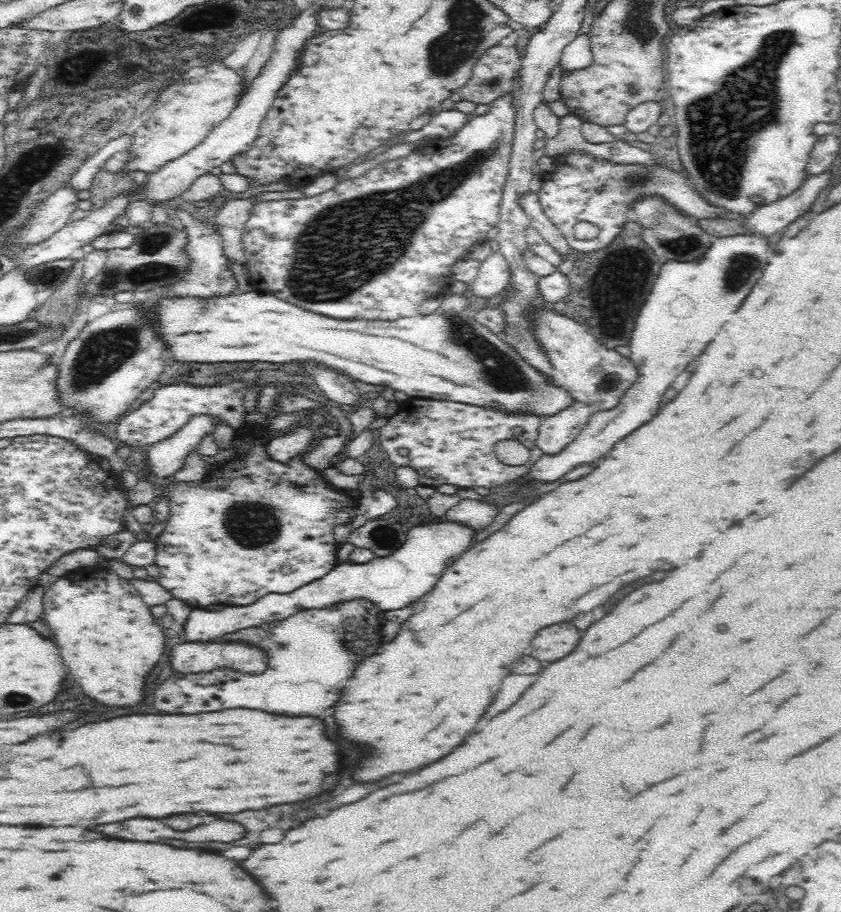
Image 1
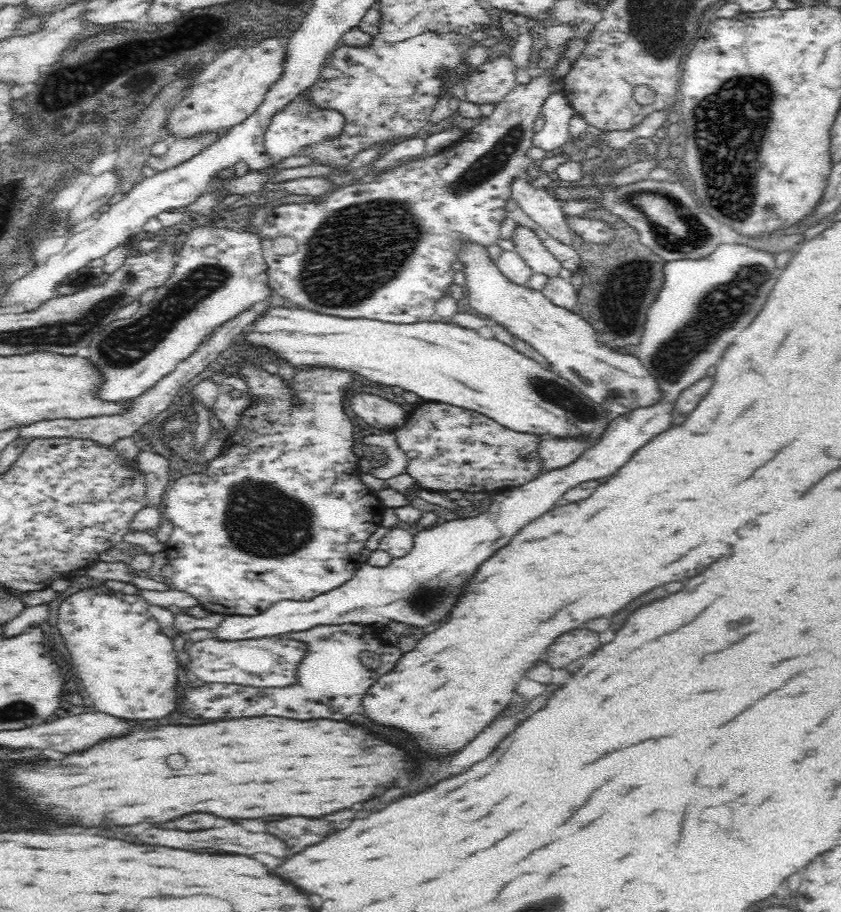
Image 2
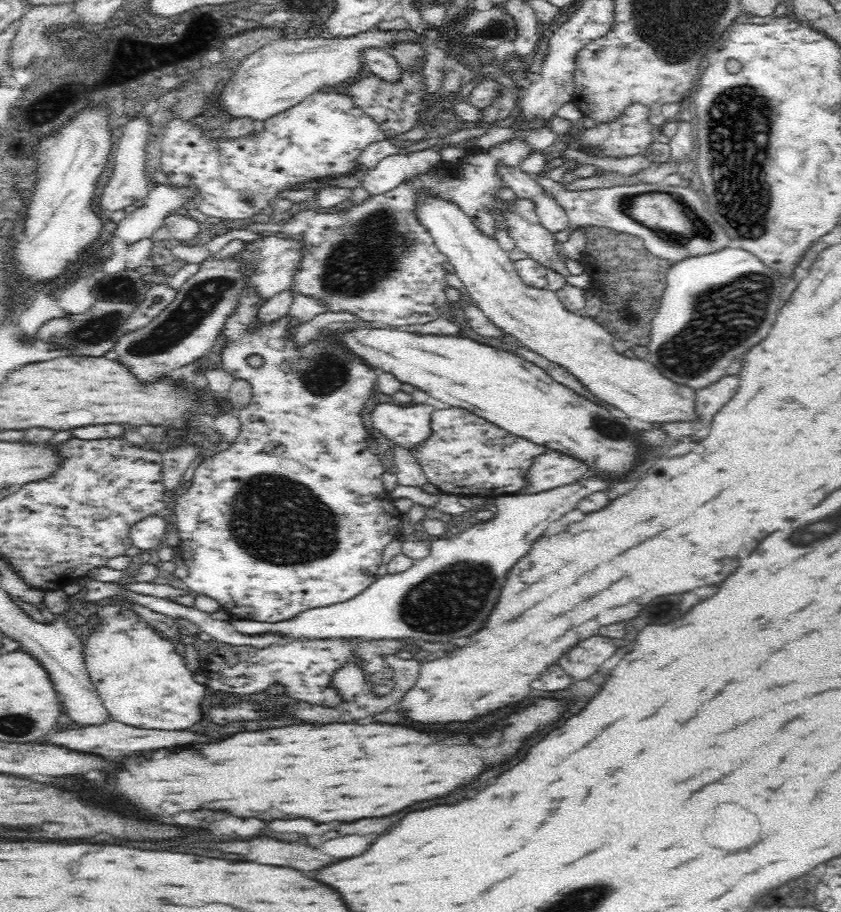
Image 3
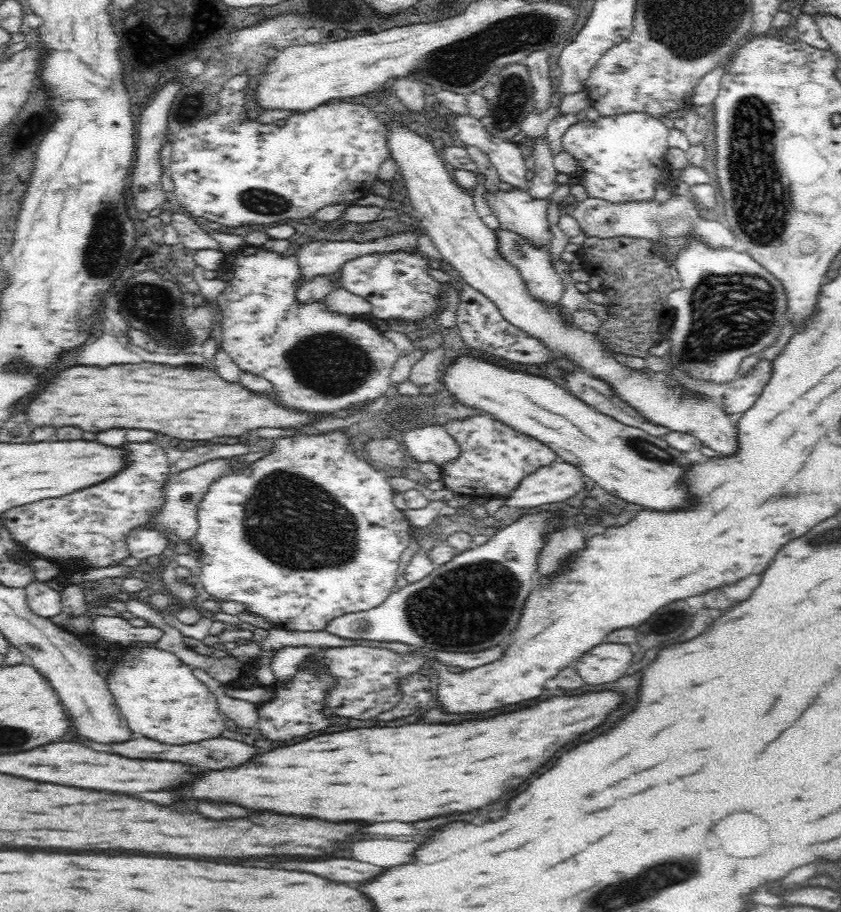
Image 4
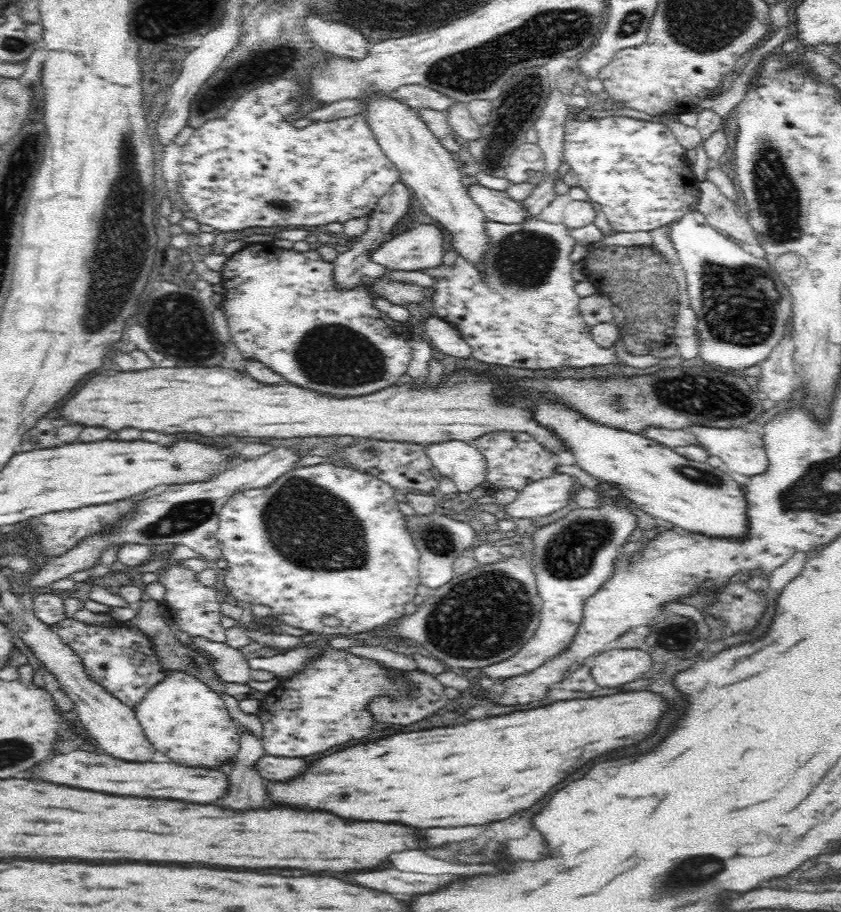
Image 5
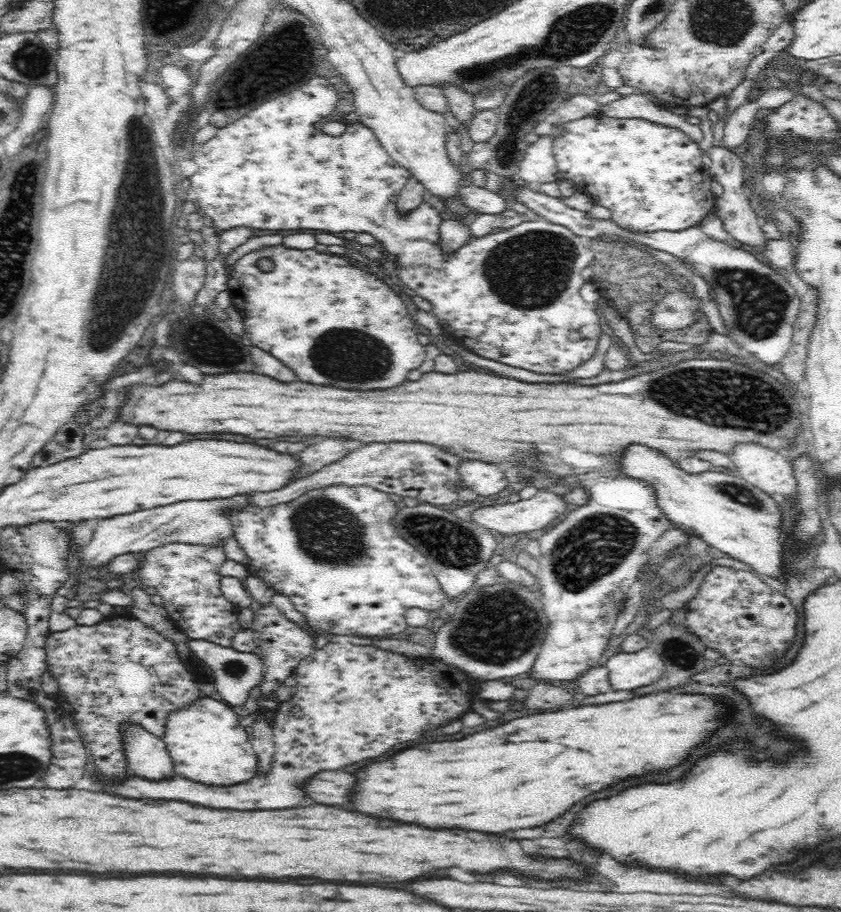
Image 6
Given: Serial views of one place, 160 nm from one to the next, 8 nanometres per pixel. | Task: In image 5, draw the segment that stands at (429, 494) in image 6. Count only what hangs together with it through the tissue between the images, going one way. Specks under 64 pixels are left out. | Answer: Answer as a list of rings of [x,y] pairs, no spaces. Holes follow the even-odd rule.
[[[362,439],[358,444],[346,446],[346,452],[338,454],[342,461],[340,465],[349,466],[351,470],[368,473],[381,478],[396,491],[403,493],[424,492],[432,493],[439,486],[434,482],[441,476],[424,453],[422,444],[408,441],[387,441],[384,439]]]

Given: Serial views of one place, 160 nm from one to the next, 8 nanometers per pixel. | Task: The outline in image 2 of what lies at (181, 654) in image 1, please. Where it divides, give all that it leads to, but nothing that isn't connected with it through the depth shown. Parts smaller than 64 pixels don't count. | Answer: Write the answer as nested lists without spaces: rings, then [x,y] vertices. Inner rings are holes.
[[[280,636],[235,641],[206,639],[193,641],[184,650],[188,654],[187,668],[193,672],[192,679],[206,683],[227,682],[259,687],[275,687],[294,682],[295,666],[305,653],[301,642]]]

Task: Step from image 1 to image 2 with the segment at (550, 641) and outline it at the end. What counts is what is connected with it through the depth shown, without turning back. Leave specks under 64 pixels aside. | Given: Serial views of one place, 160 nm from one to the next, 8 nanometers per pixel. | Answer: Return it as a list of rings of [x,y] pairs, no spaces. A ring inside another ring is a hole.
[[[576,628],[570,632],[560,634],[548,648],[544,654],[544,662],[548,662],[552,668],[564,668],[566,664],[586,658],[596,646],[598,646],[598,638],[592,630],[584,630],[584,628]]]

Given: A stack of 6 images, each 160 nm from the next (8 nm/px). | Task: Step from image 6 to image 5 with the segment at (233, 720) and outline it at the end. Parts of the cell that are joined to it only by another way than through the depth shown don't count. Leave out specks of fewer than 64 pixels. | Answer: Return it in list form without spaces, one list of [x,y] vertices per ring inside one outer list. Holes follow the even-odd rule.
[[[164,669],[163,675],[145,690],[140,700],[133,703],[131,709],[152,748],[171,758],[174,763],[220,769],[216,766],[220,766],[230,757],[235,758],[241,728],[230,718],[219,694],[196,675],[180,669]]]

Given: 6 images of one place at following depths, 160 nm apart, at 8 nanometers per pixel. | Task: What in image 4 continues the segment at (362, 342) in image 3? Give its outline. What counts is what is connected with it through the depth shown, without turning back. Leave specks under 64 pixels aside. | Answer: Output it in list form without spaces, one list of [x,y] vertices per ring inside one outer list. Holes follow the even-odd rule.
[[[472,354],[454,356],[454,360],[444,366],[442,378],[438,380],[442,380],[442,386],[458,404],[482,410],[490,414],[492,418],[500,420],[502,425],[510,426],[512,430],[542,442],[553,450],[556,457],[577,466],[588,480],[616,494],[618,498],[642,504],[646,508],[656,508],[656,510],[662,510],[662,508],[666,510],[666,508],[684,504],[686,494],[682,492],[682,488],[676,486],[676,478],[680,470],[690,462],[684,460],[686,457],[682,451],[672,448],[667,443],[664,435],[652,436],[640,427],[628,426],[616,420],[612,415],[602,414],[570,393],[561,384],[554,384],[550,378],[530,374],[524,370],[512,370],[503,364],[494,364],[486,358],[472,356]]]

